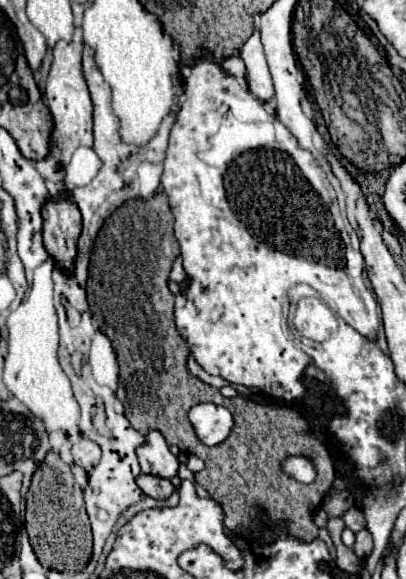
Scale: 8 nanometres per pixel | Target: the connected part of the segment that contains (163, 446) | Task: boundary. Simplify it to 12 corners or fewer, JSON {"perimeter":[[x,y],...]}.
{"perimeter":[[151,431],[137,449],[143,473],[173,479],[177,457]]}

